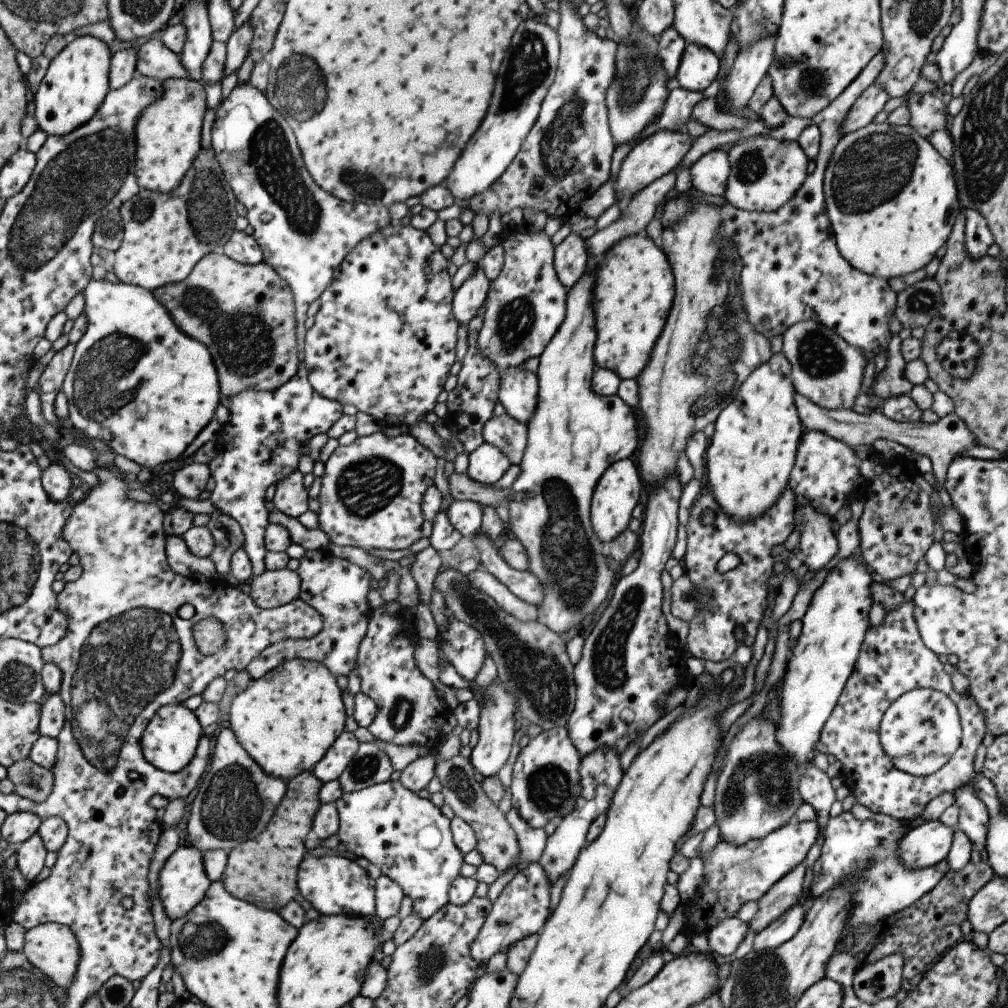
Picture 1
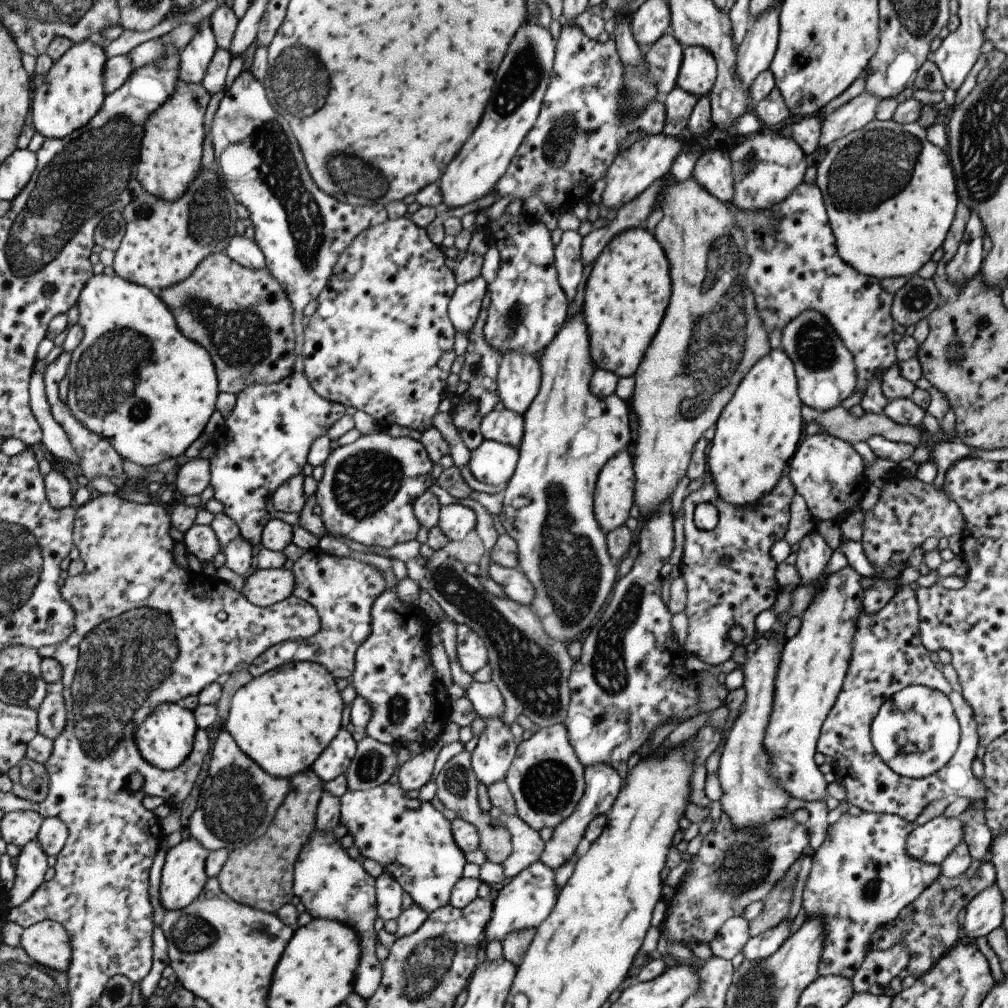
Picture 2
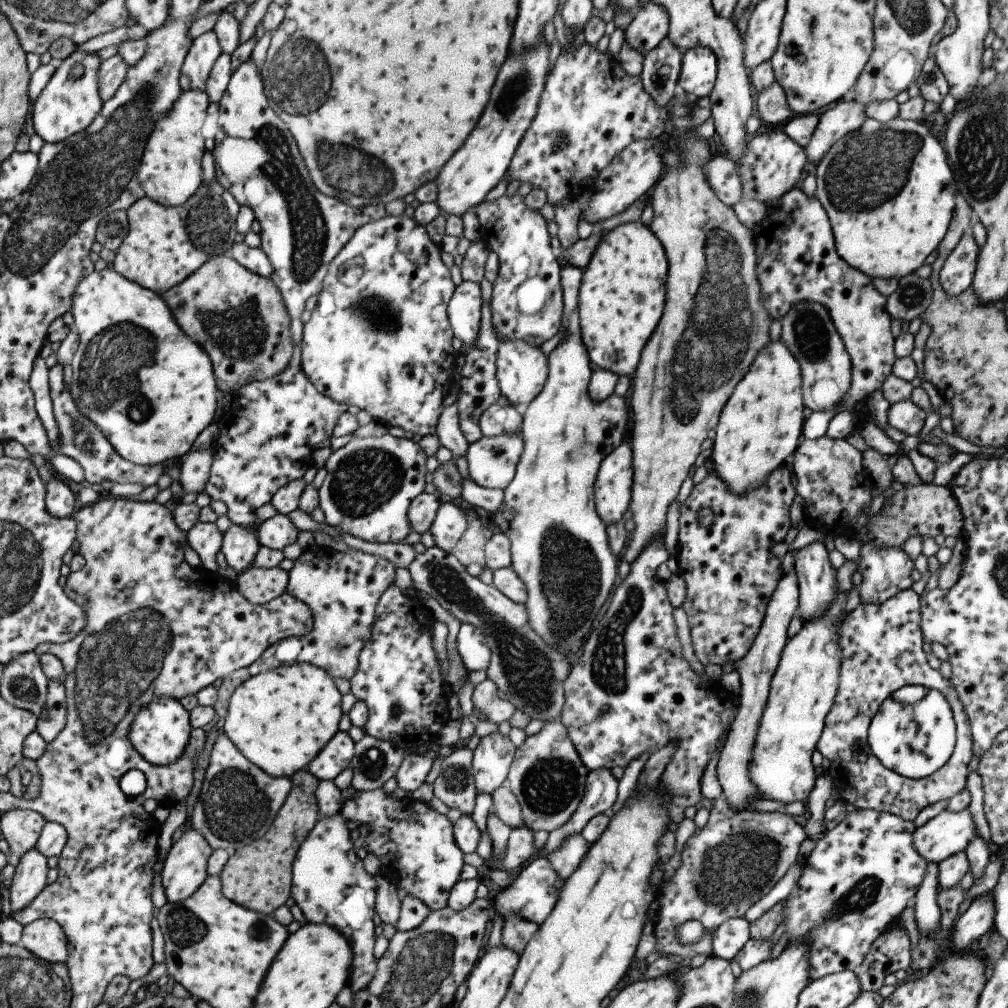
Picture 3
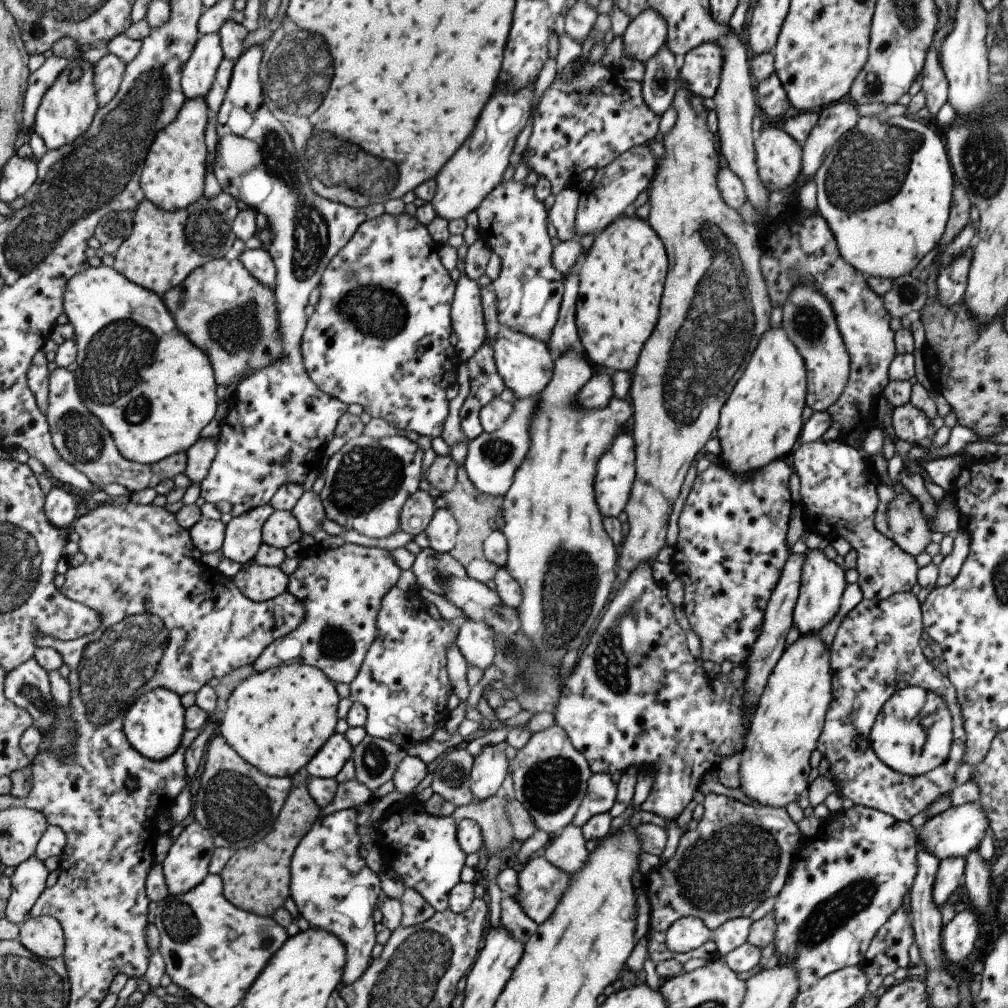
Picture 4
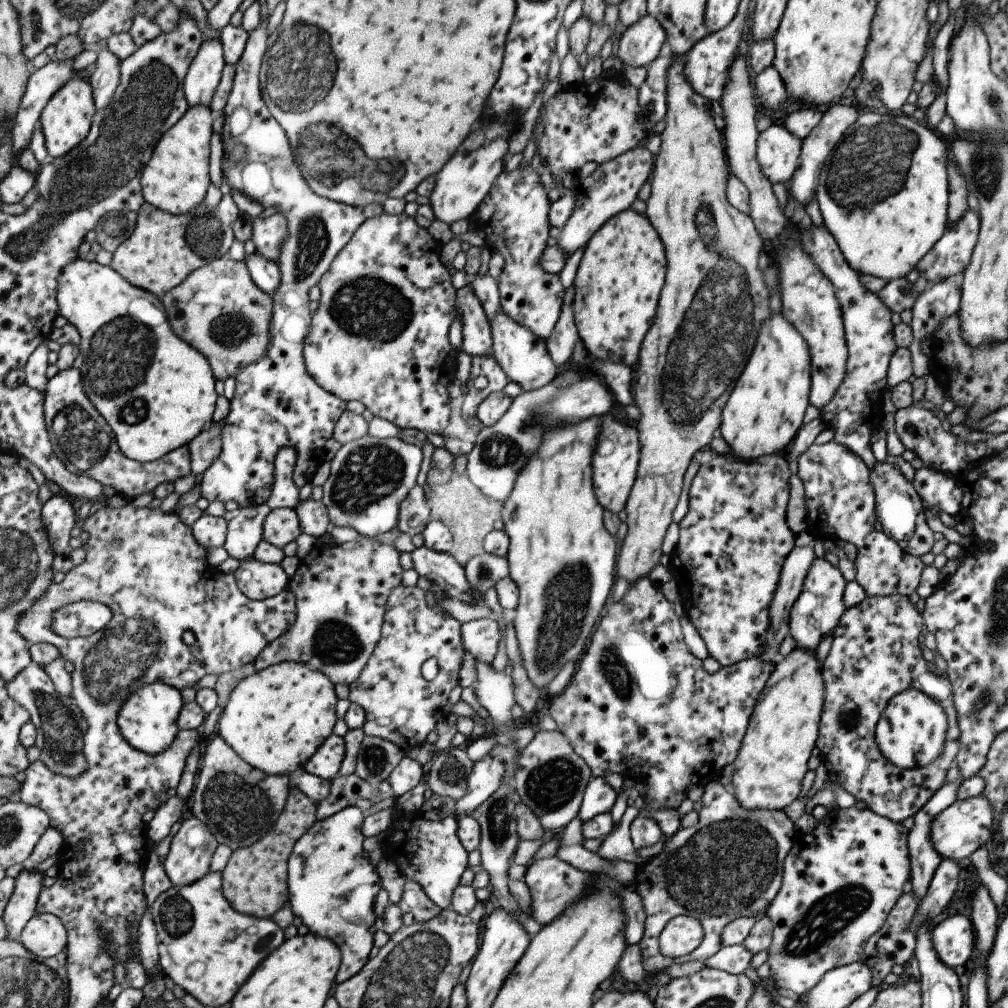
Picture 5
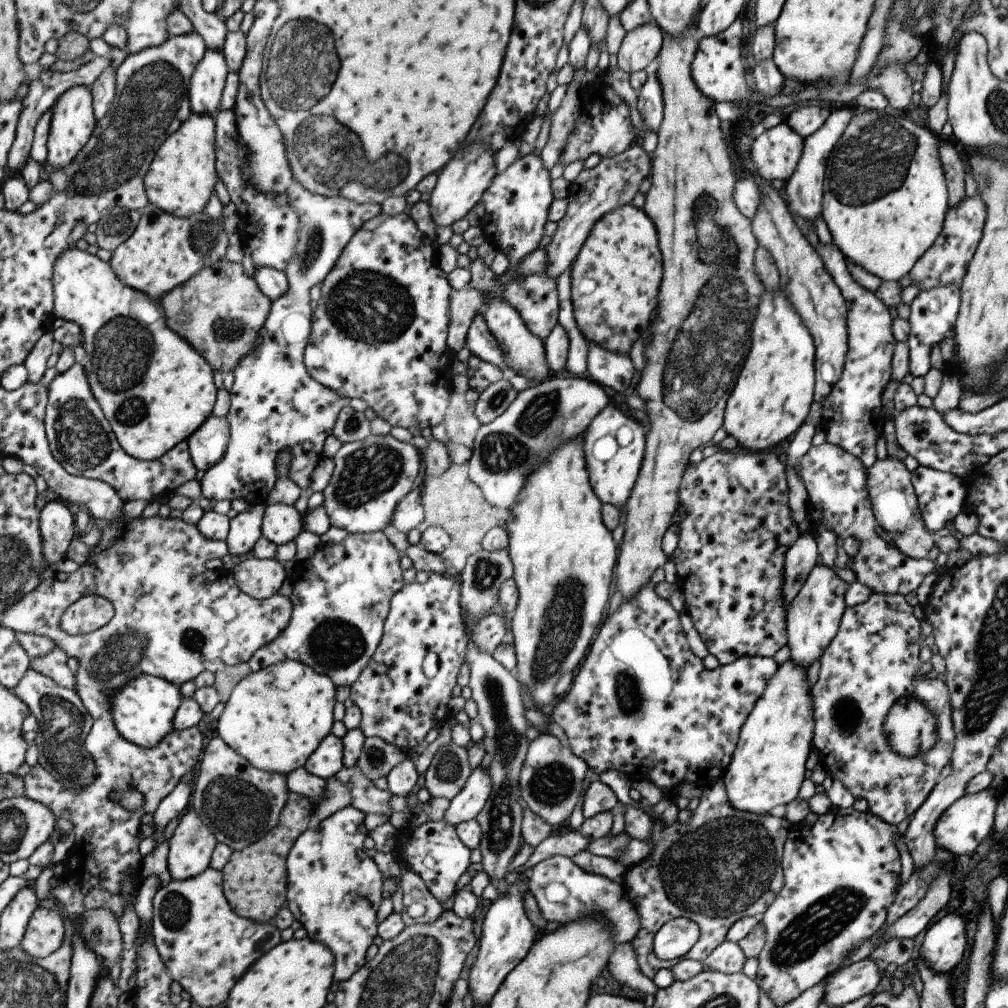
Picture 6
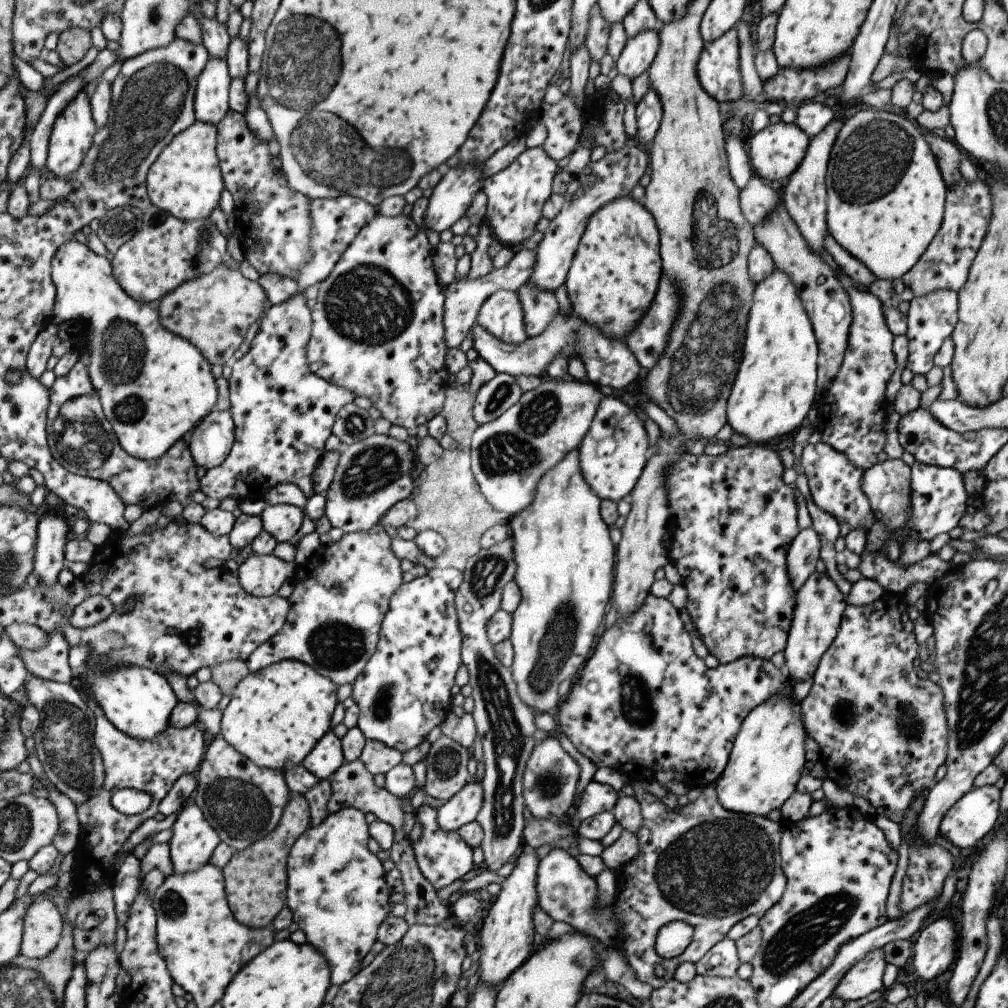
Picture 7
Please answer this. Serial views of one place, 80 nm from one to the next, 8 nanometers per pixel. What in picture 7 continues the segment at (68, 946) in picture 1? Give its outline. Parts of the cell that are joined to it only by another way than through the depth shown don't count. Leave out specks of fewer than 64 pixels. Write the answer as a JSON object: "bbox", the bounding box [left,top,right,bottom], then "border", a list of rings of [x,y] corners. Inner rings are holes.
{"bbox":[21,898,65,959],"border":[[[37,898],[25,920],[21,955],[45,959],[62,940],[65,922],[61,909],[52,900]]]}

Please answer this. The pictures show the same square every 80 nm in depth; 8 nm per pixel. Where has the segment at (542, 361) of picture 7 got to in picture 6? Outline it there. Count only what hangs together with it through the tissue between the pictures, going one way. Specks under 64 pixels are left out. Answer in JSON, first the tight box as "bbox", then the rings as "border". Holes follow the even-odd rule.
{"bbox":[464,311,633,394],"border":[[[481,311],[475,313],[475,316],[469,323],[469,328],[465,335],[464,347],[471,355],[475,355],[489,364],[494,364],[495,367],[506,373],[508,367],[504,363],[498,344],[487,328]],[[588,344],[586,357],[587,378],[605,388],[611,388],[617,394],[625,392],[633,378],[633,363],[629,357],[618,355],[600,346]]]}

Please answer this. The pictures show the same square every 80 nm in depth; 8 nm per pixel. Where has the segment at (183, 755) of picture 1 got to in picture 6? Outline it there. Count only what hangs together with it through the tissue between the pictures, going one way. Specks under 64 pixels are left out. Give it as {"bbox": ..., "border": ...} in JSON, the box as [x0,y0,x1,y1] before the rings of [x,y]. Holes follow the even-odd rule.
{"bbox":[112,675,182,748],"border":[[[141,675],[130,681],[112,700],[115,724],[128,741],[143,748],[155,748],[175,730],[174,720],[182,706],[181,690],[163,677]]]}

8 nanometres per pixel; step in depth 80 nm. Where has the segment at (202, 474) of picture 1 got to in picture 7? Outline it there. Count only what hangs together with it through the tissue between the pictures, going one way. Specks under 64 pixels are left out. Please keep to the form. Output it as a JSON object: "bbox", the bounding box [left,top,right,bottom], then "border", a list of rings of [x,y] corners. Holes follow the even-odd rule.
{"bbox":[189,412,235,471],"border":[[[210,412],[190,436],[189,444],[195,462],[207,471],[221,466],[232,451],[235,437],[232,412]]]}

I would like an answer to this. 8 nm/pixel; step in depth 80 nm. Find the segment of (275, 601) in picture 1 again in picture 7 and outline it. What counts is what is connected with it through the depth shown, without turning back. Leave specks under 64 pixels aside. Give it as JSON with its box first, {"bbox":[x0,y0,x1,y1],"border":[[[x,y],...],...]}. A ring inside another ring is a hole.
{"bbox":[238,551,293,597],"border":[[[248,551],[239,565],[238,577],[243,588],[257,597],[268,597],[293,574],[293,562],[283,562],[271,555]]]}

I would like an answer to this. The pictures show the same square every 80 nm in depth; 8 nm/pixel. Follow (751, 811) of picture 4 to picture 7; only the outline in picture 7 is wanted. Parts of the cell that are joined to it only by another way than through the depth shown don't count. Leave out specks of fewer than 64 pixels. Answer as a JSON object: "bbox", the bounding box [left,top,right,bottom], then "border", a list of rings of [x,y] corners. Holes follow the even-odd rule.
{"bbox":[612,779,786,989],"border":[[[628,779],[639,803],[643,817],[642,827],[635,833],[639,845],[639,854],[615,873],[616,892],[613,899],[614,915],[620,924],[618,934],[612,946],[624,952],[625,963],[633,970],[634,977],[652,989],[663,986],[672,978],[674,970],[682,962],[695,964],[710,948],[726,937],[733,924],[749,915],[762,915],[775,905],[783,894],[786,878],[780,865],[780,843],[783,820],[726,811],[719,804],[715,784],[701,789],[695,802],[687,803],[679,812],[668,810],[659,800],[646,790],[642,790],[640,780]],[[683,921],[693,927],[691,942],[679,956],[663,960],[654,949],[654,940],[665,923]],[[663,964],[664,975],[657,977],[653,973],[655,966]]]}

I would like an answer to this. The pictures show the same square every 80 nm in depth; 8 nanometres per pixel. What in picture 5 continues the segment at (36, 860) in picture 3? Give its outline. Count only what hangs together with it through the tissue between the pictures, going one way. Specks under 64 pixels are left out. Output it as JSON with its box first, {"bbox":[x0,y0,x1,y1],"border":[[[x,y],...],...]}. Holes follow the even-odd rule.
{"bbox":[3,869,45,940],"border":[[[23,869],[16,876],[14,891],[3,914],[9,927],[9,939],[20,940],[25,925],[38,913],[38,900],[45,889],[45,877],[35,869]]]}

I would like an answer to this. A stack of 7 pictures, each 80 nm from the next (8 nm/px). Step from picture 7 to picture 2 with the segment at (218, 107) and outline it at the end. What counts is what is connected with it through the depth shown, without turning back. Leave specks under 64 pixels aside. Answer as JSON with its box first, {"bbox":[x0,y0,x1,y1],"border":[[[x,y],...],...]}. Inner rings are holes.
{"bbox":[179,18,218,83],"border":[[[209,18],[202,20],[197,34],[181,52],[179,78],[188,83],[201,83],[218,48],[212,22]]]}

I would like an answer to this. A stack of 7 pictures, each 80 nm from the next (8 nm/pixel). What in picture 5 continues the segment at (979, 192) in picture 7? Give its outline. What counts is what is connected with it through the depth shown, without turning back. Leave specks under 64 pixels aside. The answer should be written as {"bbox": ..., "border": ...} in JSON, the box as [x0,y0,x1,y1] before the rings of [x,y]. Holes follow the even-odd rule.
{"bbox":[915,209,979,284],"border":[[[969,209],[953,225],[947,225],[940,239],[918,260],[915,269],[928,284],[963,272],[979,232],[978,212]]]}

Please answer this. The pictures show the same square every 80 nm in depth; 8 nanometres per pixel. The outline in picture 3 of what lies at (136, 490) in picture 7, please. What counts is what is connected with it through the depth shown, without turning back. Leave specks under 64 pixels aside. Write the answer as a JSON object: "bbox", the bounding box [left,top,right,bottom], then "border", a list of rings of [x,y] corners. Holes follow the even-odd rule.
{"bbox":[50,362,169,488],"border":[[[57,362],[50,368],[50,395],[54,404],[54,415],[60,428],[61,453],[79,461],[83,467],[88,485],[99,488],[105,484],[116,482],[139,482],[146,486],[157,484],[161,474],[169,467],[160,465],[136,465],[125,460],[121,453],[114,447],[108,436],[88,417],[82,413],[70,391],[70,377],[68,367]]]}

